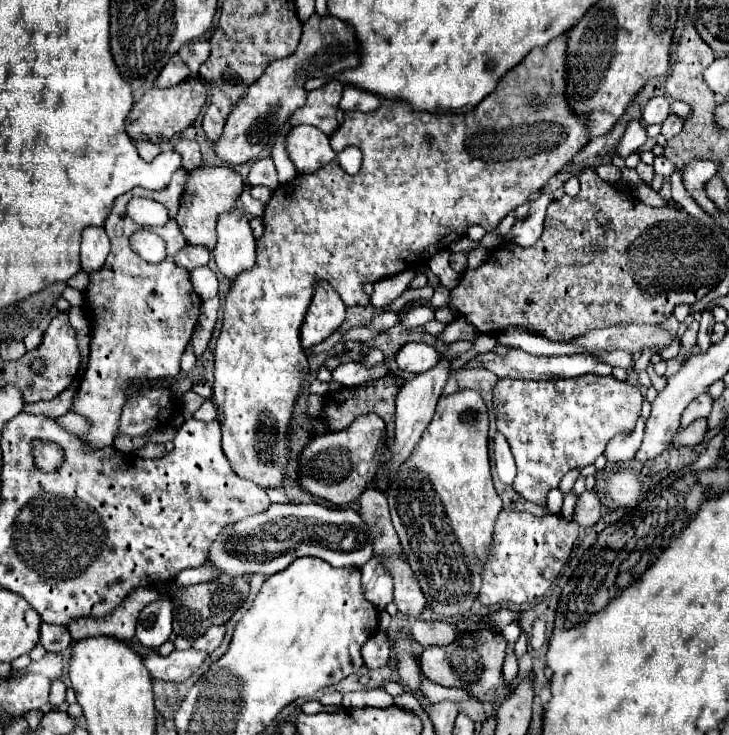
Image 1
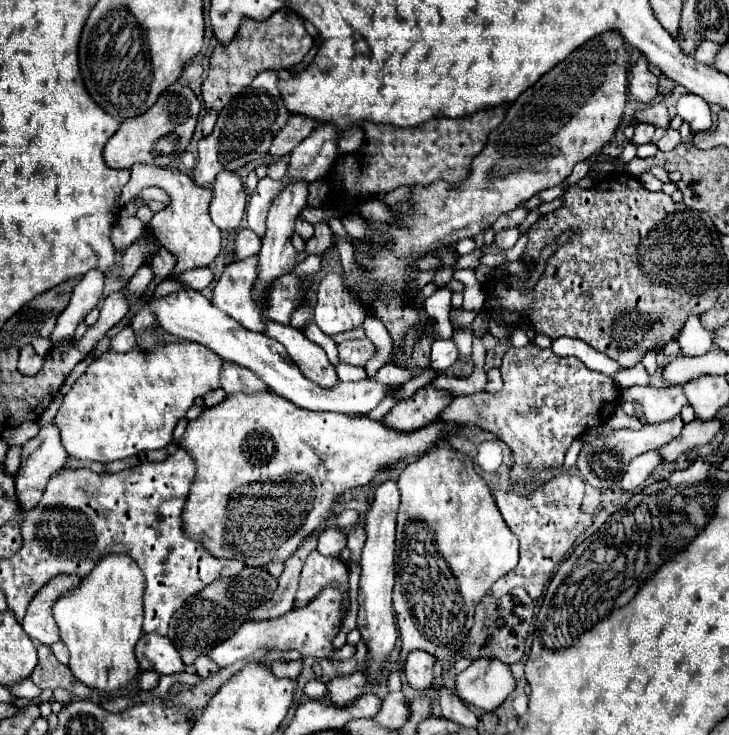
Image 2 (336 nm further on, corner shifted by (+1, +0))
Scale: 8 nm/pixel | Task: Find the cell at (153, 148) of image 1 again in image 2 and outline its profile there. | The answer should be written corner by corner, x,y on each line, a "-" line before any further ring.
138,164
130,170
130,180
124,188
148,188
158,186
168,192
172,198
172,210
174,220
166,220
164,236
158,236
160,244
176,258
174,274
182,274
192,268
208,266
220,252
220,228
216,228
208,214
208,204
212,200
212,190
204,186
196,186
190,176
182,172
170,172
166,168
148,168
144,164

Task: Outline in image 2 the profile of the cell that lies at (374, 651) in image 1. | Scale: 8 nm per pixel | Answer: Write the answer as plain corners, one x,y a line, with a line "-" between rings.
354,672
350,676
340,676
340,678
336,676
332,682
328,682
330,702
336,708
348,706
348,704
352,704
354,700
358,700
362,696
364,686
366,686
366,680
364,680
362,672

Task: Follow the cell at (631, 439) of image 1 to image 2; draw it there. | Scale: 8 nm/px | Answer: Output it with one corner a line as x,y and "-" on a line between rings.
632,386
620,390
620,403
638,401
644,406
648,424
658,424
672,420
688,404
682,386
672,388
652,388
652,386

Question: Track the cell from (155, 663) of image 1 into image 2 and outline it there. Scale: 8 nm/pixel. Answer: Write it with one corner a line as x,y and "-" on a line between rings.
328,584
320,590
318,596
314,596
306,606
292,608
290,612
270,618
270,620
256,620
248,622
236,632
236,636
230,636
224,644
216,646
210,652
210,658
220,666
232,666
236,662
242,662
250,658
256,650
298,650
302,656
316,656
316,658
330,658
336,650
332,646
332,640
342,628
342,620
346,612
350,610
350,596
346,592
340,592
336,584

